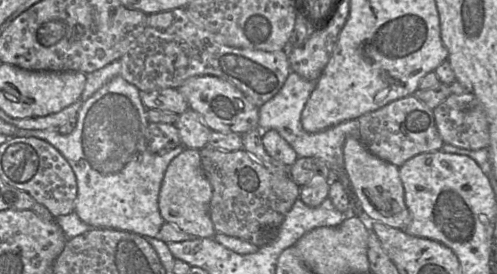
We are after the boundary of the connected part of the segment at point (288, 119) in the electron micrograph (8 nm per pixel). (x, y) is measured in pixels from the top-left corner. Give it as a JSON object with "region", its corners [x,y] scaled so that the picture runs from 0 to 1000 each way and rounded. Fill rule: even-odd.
{"region":[[[584,263],[561,336],[525,391],[521,391],[519,467],[525,474],[555,474],[563,496],[594,547],[600,573],[644,577],[656,595],[666,624],[666,657],[682,657],[682,635],[692,631],[692,522],[702,500],[720,500],[722,507],[722,445],[720,434],[698,438],[640,485],[616,482],[606,453],[606,412],[622,350],[634,321],[634,307],[636,296],[616,292],[600,270]]]}

